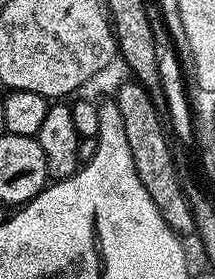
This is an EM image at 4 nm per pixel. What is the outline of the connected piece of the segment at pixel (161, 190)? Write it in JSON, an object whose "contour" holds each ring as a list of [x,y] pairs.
{"contour":[[[128,81],[129,83],[125,83],[122,85],[121,88],[117,91],[117,115],[116,117],[119,120],[119,124],[123,127],[123,133],[125,134],[125,145],[131,149],[131,157],[133,158],[133,164],[135,165],[135,173],[139,173],[139,181],[143,181],[143,189],[147,189],[147,193],[151,193],[151,201],[155,201],[155,205],[159,209],[159,213],[163,213],[163,221],[167,221],[167,225],[171,225],[171,229],[176,231],[178,235],[185,237],[188,236],[187,233],[190,234],[194,230],[193,226],[193,217],[192,211],[189,208],[188,197],[184,193],[184,189],[182,187],[182,180],[177,177],[177,167],[173,164],[173,151],[169,148],[169,139],[165,136],[165,127],[166,124],[163,122],[161,124],[161,119],[159,116],[159,109],[153,102],[151,101],[151,97],[147,93],[147,89],[144,87],[143,84],[136,82],[136,81]]]}

